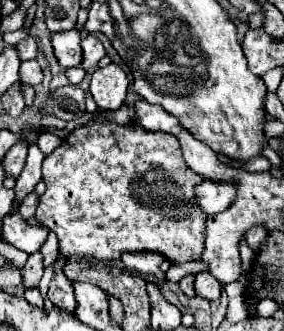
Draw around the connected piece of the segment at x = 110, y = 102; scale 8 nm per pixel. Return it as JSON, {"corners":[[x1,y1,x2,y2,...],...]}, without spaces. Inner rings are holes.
{"corners":[[109,64,93,72,89,92,101,110,117,110,125,104,127,86,129,80,125,72,117,64]]}

